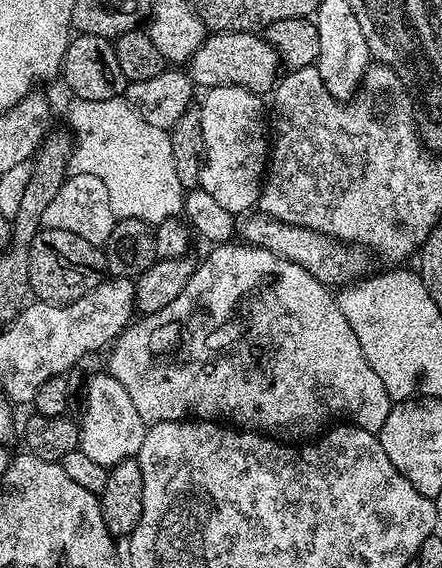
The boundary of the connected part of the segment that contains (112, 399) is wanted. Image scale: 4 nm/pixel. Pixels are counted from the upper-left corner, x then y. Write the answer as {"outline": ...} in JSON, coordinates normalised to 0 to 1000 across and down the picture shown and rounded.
{"outline":[[[247,657],[208,658],[195,669],[192,695],[197,711],[188,717],[188,738],[176,746],[176,792],[219,812],[219,819],[244,826],[285,808],[308,806],[333,768],[335,746],[326,745],[319,727],[310,727],[292,692],[283,692],[283,678]]]}

